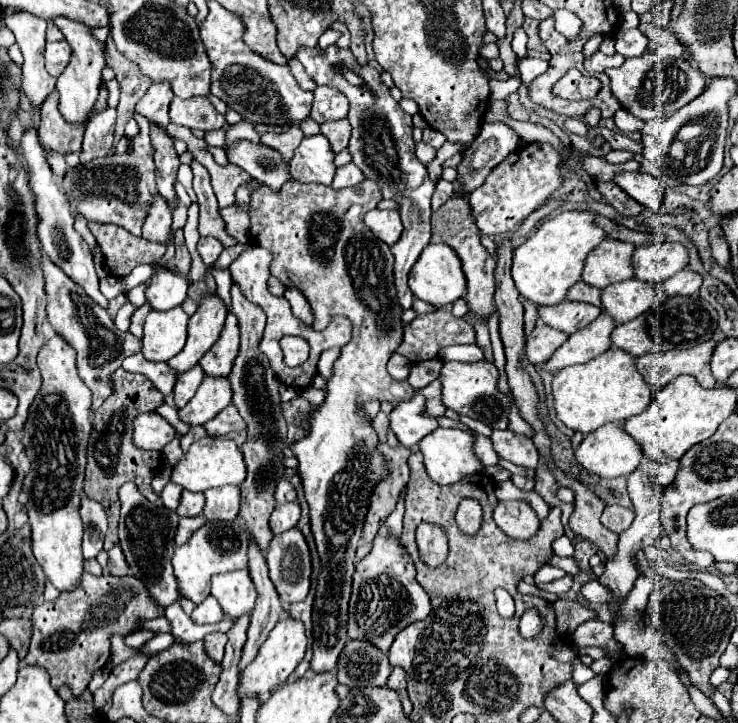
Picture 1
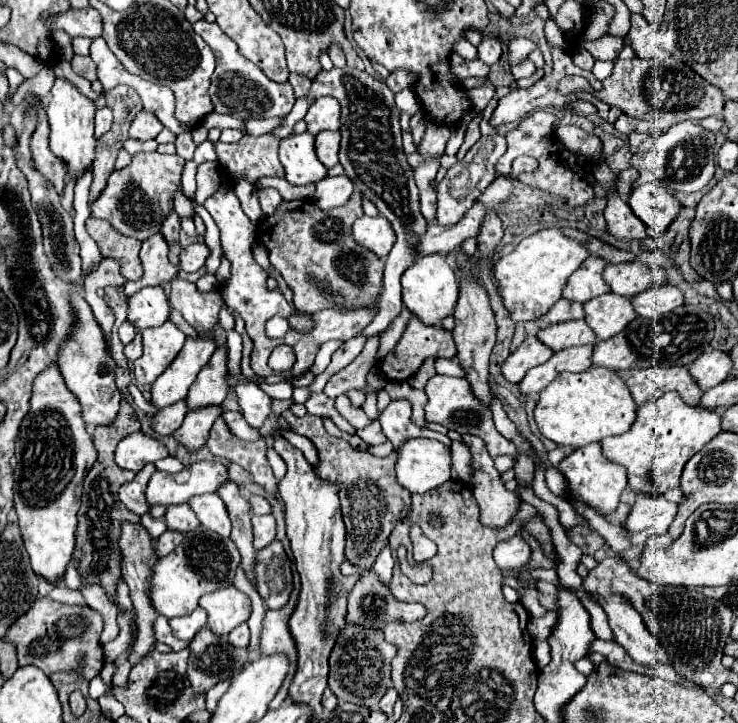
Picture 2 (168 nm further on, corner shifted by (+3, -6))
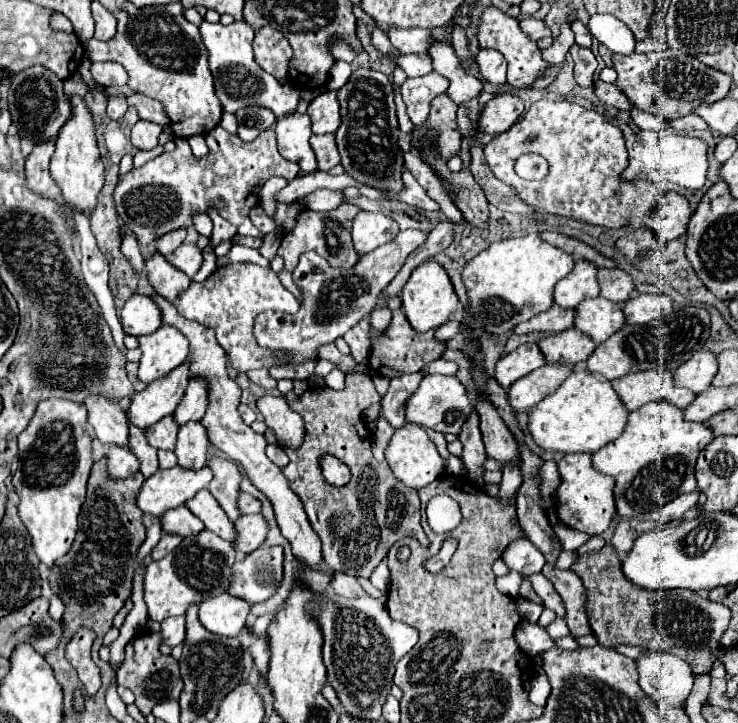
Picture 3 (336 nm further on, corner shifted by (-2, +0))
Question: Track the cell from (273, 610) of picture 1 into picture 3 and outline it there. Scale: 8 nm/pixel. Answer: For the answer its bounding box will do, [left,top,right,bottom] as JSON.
[208,457,242,523]

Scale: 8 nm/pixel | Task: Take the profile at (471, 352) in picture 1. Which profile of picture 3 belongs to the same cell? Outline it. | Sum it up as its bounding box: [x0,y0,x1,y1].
[422,359,458,375]

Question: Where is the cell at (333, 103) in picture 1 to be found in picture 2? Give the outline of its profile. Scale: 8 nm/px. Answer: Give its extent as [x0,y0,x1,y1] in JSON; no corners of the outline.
[305,97,339,135]

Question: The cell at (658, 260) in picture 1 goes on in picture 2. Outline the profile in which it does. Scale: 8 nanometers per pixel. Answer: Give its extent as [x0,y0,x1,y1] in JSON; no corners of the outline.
[603,261,665,297]

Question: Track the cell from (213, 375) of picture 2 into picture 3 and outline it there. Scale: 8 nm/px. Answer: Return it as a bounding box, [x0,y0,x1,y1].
[174,377,208,425]

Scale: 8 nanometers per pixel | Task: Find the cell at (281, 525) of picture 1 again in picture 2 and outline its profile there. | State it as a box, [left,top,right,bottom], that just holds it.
[253,515,275,549]

